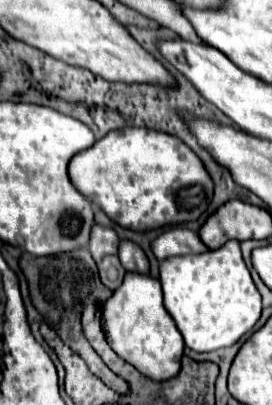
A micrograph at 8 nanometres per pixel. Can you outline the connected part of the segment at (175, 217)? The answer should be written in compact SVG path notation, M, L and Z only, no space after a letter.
M122 128L108 132L94 146L70 160L68 174L74 188L90 202L96 202L112 222L138 232L198 220L210 206L214 194L214 182L202 160L184 142L180 142L180 138L144 128Z

